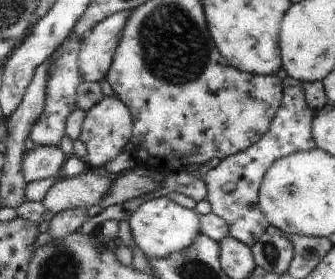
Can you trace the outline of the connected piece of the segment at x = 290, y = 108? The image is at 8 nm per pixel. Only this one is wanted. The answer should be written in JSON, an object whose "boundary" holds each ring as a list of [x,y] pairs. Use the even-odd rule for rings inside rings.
{"boundary":[[[290,76],[283,81],[283,105],[276,114],[269,132],[261,136],[260,141],[257,141],[252,147],[224,158],[215,168],[203,169],[201,173],[201,178],[206,182],[208,188],[207,201],[211,206],[212,213],[230,225],[230,236],[240,240],[251,249],[268,230],[273,229],[259,208],[260,190],[267,171],[282,158],[291,156],[293,153],[309,152],[317,148],[313,136],[313,121],[318,115],[317,111],[306,105],[302,82]],[[227,183],[234,183],[235,186],[231,191],[225,193],[223,187]]]}

